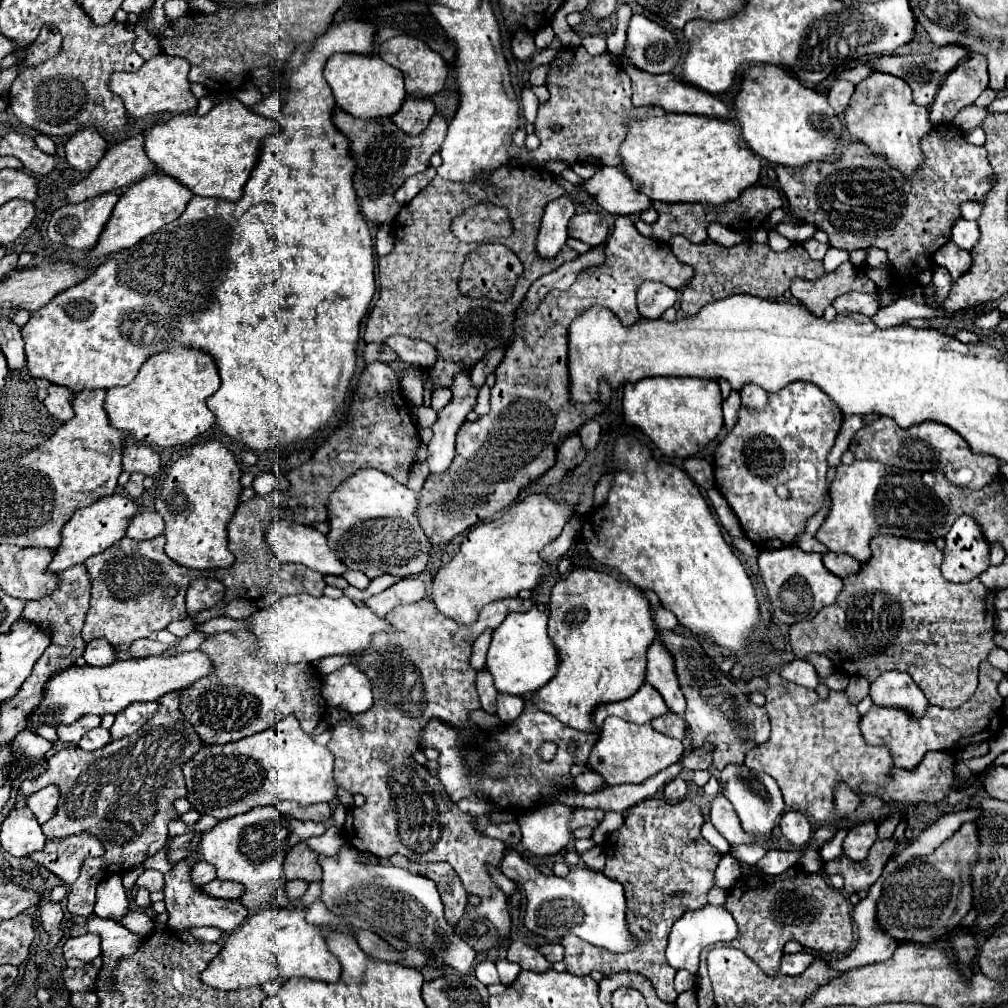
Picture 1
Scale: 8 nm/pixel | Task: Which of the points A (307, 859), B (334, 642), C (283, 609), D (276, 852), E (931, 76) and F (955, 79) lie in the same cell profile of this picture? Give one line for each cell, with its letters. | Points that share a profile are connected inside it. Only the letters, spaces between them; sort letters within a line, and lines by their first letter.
A
B C
D
E
F

